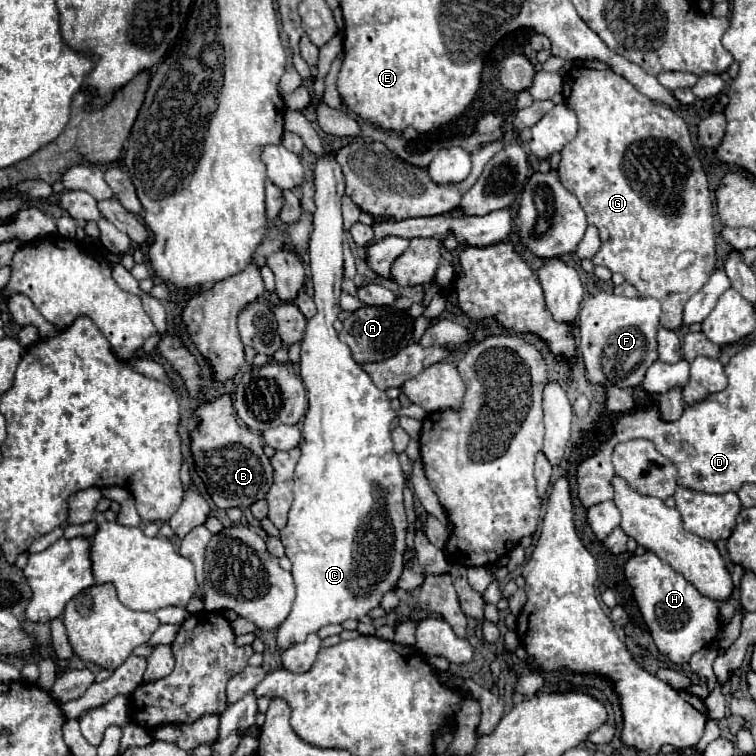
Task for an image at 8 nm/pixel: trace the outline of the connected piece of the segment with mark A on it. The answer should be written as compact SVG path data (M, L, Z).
M361 307L353 311L345 321L339 333L339 339L349 345L353 359L357 363L383 361L397 355L403 347L411 343L413 337L413 317L407 311L395 307Z

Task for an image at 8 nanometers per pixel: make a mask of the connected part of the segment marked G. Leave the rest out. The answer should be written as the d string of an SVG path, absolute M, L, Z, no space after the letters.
M573 67L571 71L567 71L567 77L563 79L563 97L565 103L577 113L579 119L579 135L567 143L561 149L561 163L559 163L559 179L563 183L563 187L567 191L571 191L585 215L587 215L587 223L595 225L599 229L601 235L601 249L595 255L595 265L605 265L609 267L613 273L621 273L625 277L627 283L631 283L641 297L653 297L659 299L663 313L661 313L661 325L667 329L677 329L681 327L681 317L683 317L683 307L689 301L691 295L695 295L711 277L711 273L715 271L715 229L713 229L713 197L709 191L709 183L705 177L705 171L701 167L701 161L695 153L695 147L691 143L689 137L689 129L685 125L685 121L667 105L663 103L655 103L649 97L641 95L625 77L617 75L613 69L605 69L605 71L595 71L595 69L587 69L587 67Z

